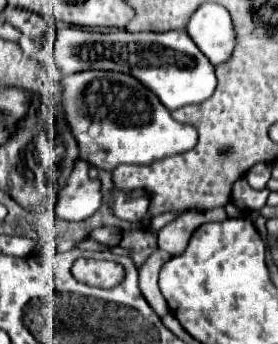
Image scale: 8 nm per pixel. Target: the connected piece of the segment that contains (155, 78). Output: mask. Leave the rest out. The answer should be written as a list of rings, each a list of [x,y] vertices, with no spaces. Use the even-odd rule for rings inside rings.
[[[64,27],[64,75],[88,69],[120,71],[124,75],[140,79],[140,83],[144,83],[144,87],[150,87],[150,91],[170,111],[202,103],[216,89],[214,65],[194,45],[186,31],[130,33],[126,29],[118,29],[112,33],[100,33],[80,27]]]

